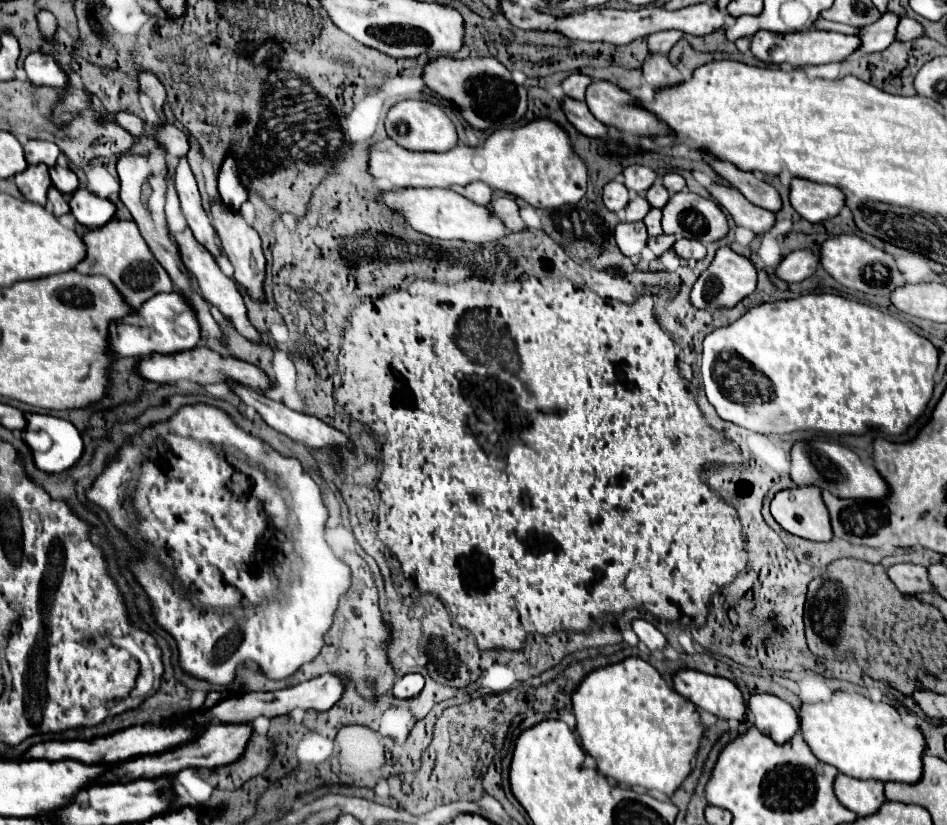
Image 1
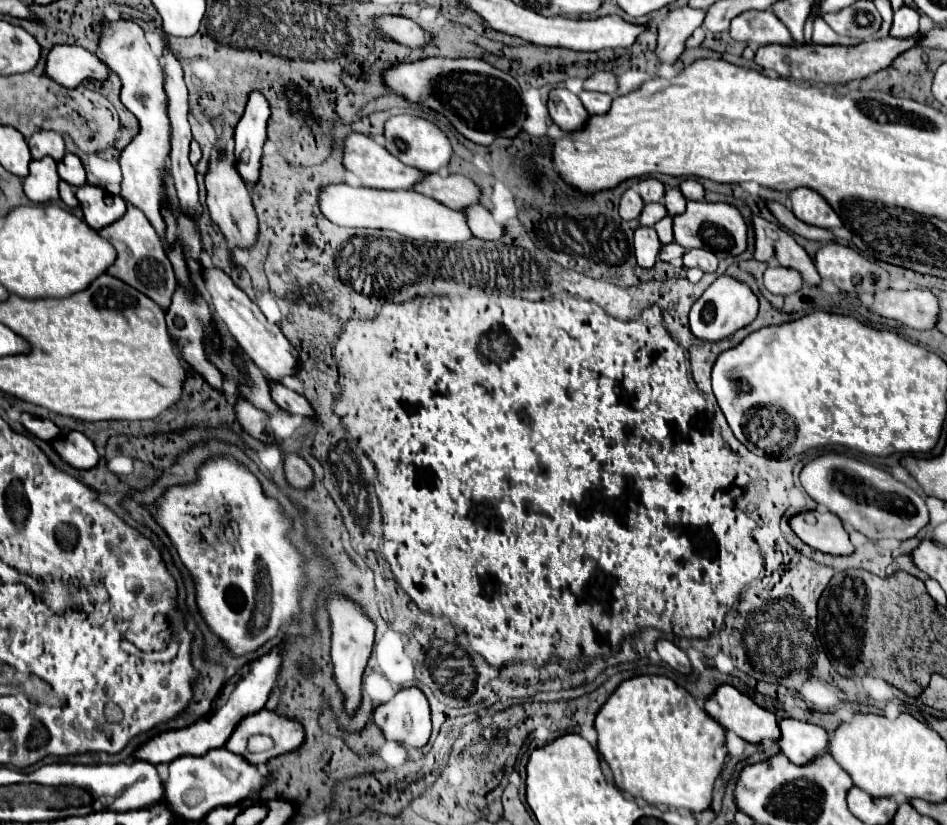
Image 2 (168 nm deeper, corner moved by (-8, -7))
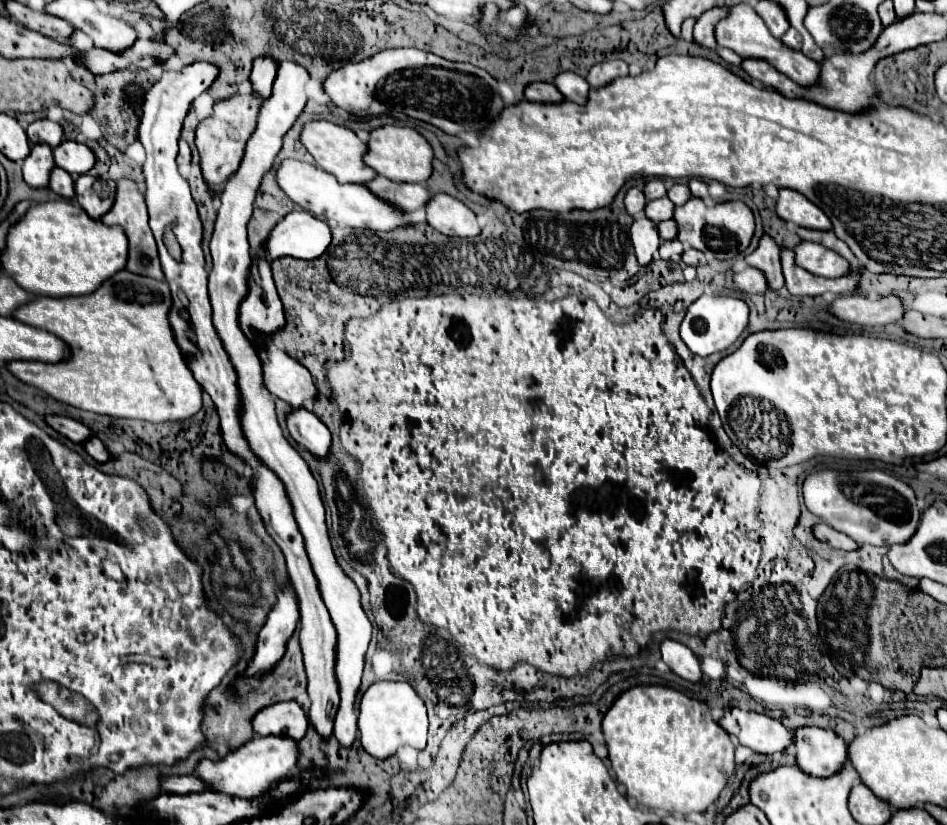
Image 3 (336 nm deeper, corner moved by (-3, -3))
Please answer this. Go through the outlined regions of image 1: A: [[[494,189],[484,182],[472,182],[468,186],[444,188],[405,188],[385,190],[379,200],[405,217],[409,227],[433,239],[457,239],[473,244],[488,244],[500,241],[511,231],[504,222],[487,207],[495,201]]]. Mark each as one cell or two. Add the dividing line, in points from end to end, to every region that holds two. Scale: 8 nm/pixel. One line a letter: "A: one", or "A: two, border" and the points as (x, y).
A: two, border (453, 189), (473, 202), (487, 206)

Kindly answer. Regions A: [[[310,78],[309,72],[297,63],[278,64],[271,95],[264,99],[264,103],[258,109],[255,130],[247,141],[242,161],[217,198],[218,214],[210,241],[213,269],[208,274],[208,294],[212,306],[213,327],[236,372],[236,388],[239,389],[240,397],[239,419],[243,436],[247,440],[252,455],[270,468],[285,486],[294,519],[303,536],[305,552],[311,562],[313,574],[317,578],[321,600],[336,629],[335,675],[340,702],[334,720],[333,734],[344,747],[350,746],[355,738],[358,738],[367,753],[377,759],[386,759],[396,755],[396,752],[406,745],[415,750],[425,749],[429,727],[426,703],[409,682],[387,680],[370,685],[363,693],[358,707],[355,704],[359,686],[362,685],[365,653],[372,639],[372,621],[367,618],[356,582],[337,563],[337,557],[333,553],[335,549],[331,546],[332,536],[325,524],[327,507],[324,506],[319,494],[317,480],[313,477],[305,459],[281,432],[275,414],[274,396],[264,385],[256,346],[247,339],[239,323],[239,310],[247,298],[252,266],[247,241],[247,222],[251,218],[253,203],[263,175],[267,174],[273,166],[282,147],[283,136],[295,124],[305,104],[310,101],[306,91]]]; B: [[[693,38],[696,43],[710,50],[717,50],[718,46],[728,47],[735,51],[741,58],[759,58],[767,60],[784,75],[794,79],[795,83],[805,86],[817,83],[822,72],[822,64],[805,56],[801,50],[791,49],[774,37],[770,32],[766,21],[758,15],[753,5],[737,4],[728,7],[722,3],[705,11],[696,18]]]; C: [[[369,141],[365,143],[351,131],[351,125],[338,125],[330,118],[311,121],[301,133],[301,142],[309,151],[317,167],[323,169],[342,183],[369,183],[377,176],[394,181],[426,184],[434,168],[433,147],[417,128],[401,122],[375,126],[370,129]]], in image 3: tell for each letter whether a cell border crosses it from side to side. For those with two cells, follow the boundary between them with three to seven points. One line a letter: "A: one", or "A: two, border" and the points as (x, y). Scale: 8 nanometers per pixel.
A: two, border (357, 707), (357, 722), (358, 737)
B: two, border (730, 8), (728, 15), (721, 18), (714, 26), (714, 36), (718, 45)
C: two, border (368, 143), (363, 160), (378, 175)

